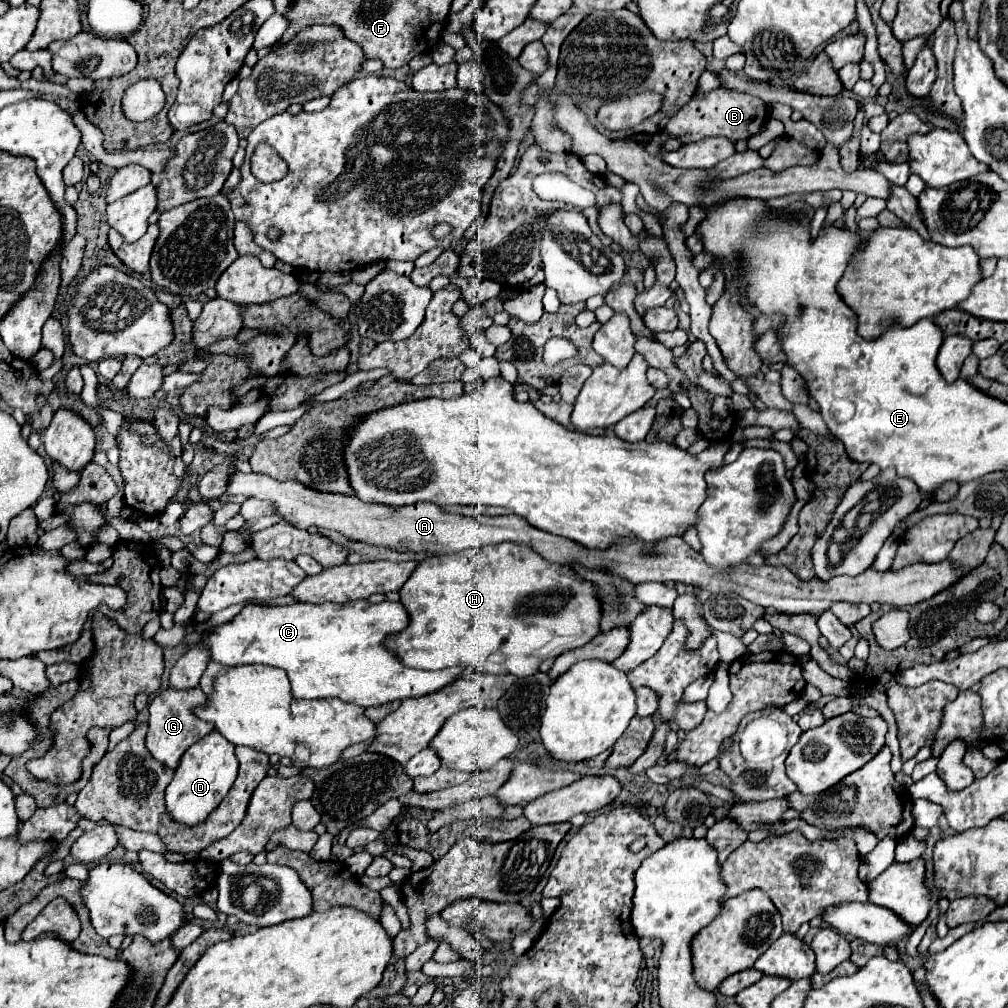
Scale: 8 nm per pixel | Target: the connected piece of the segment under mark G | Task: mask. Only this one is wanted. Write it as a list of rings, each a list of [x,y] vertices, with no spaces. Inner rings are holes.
[[[166,688],[162,692],[158,692],[148,710],[150,710],[150,720],[148,720],[148,734],[146,734],[146,748],[152,754],[154,760],[158,760],[160,764],[168,766],[168,768],[176,768],[182,754],[188,750],[188,746],[192,746],[196,742],[196,736],[202,738],[208,732],[214,730],[214,726],[210,722],[204,722],[200,718],[196,718],[196,714],[192,712],[194,706],[200,706],[206,700],[204,692],[200,688],[192,688],[192,690],[176,690],[176,688]]]

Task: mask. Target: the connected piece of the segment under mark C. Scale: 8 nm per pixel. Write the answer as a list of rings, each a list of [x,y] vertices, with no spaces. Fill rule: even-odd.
[[[354,600],[346,604],[290,604],[290,606],[246,606],[232,622],[216,626],[214,632],[204,636],[204,644],[212,652],[212,660],[222,666],[240,666],[240,664],[266,664],[286,670],[292,694],[296,698],[332,698],[338,696],[344,702],[356,702],[362,708],[382,706],[394,700],[420,698],[426,694],[434,694],[454,678],[460,678],[464,668],[446,668],[438,672],[424,672],[406,668],[400,658],[384,646],[388,634],[398,634],[408,626],[408,612],[400,602],[384,600],[380,604],[372,604],[368,600]]]

